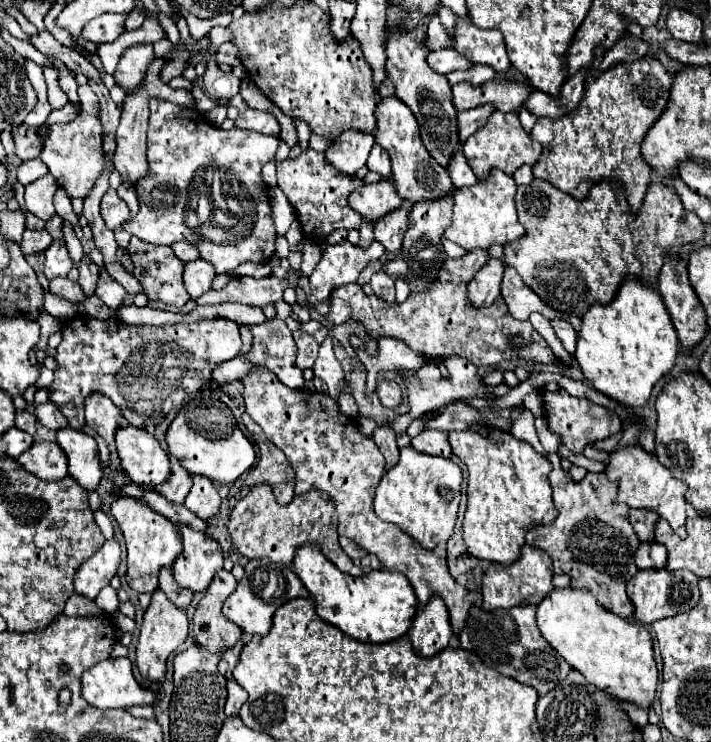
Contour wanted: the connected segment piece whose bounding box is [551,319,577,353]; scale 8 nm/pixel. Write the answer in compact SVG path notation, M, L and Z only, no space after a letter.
M555 319L551 321L553 323L553 329L557 333L557 337L561 339L561 343L569 353L575 353L575 343L577 343L577 331L573 329L571 323L567 321L561 321L561 319Z

